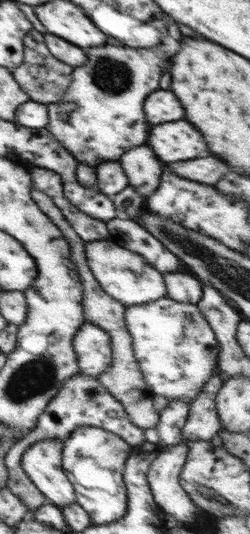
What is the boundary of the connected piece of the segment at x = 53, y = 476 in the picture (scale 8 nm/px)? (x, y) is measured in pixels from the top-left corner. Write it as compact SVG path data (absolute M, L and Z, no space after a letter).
M45 438L44 440L32 443L21 456L21 465L24 475L31 478L37 489L48 497L49 503L55 504L59 508L76 501L74 487L66 476L62 468L62 451L64 439Z

